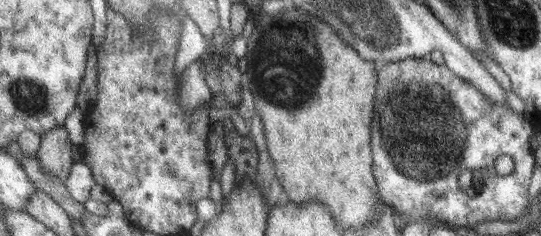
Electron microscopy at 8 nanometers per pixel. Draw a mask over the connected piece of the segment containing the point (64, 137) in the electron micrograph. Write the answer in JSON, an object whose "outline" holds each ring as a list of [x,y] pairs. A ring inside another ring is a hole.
{"outline":[[[64,125],[55,127],[41,135],[41,144],[37,151],[38,163],[49,175],[64,183],[74,164],[72,144]]]}

